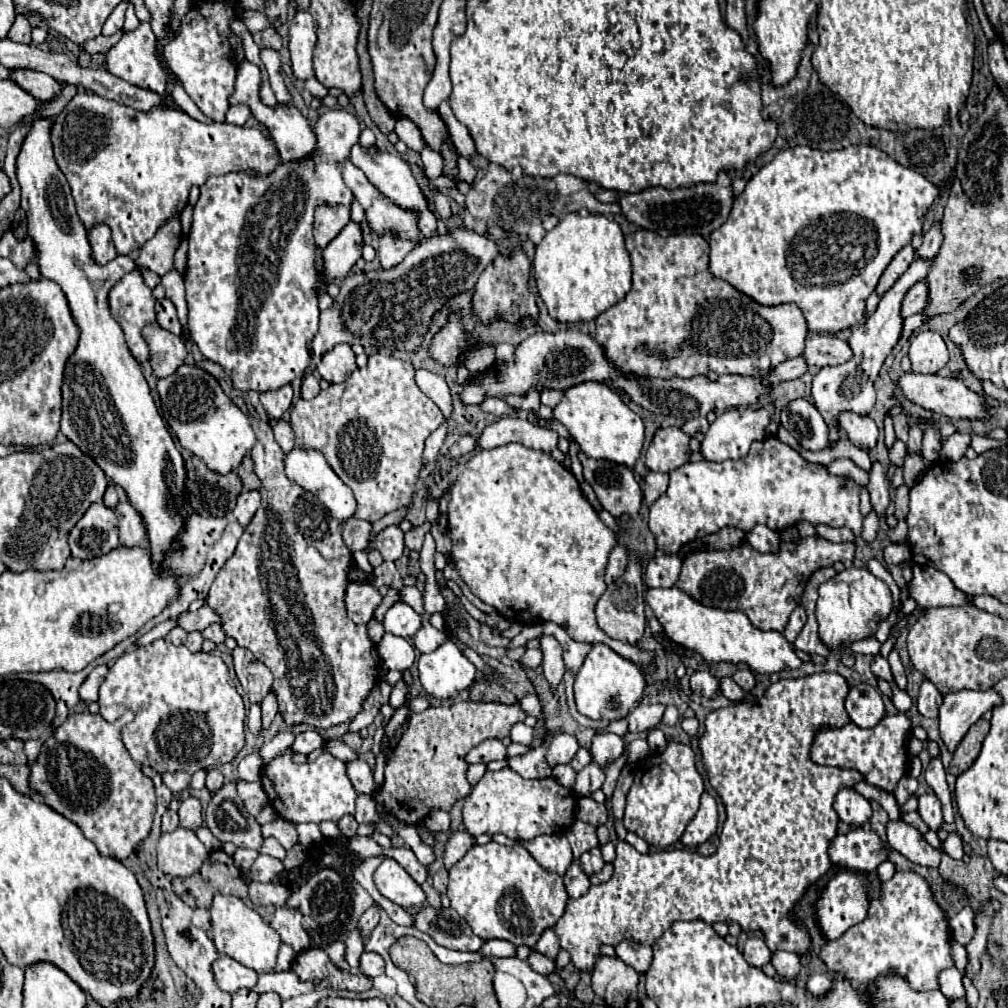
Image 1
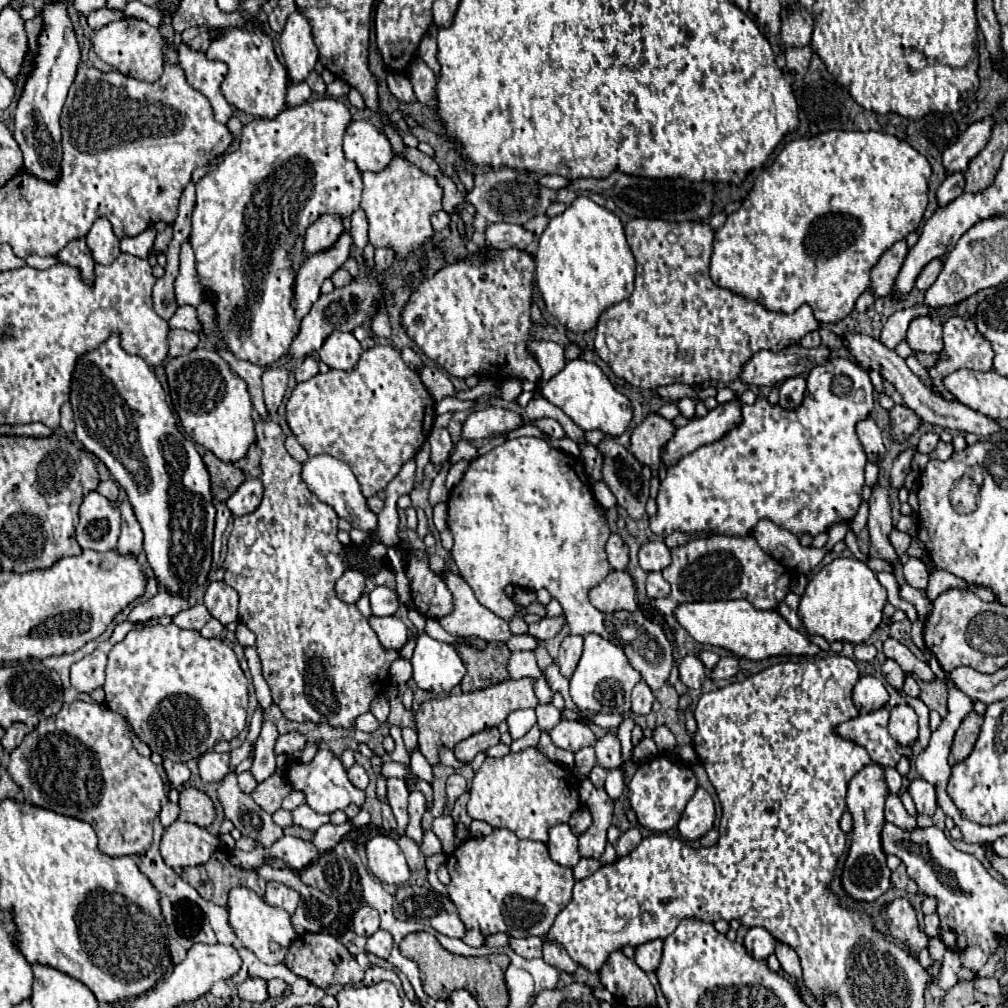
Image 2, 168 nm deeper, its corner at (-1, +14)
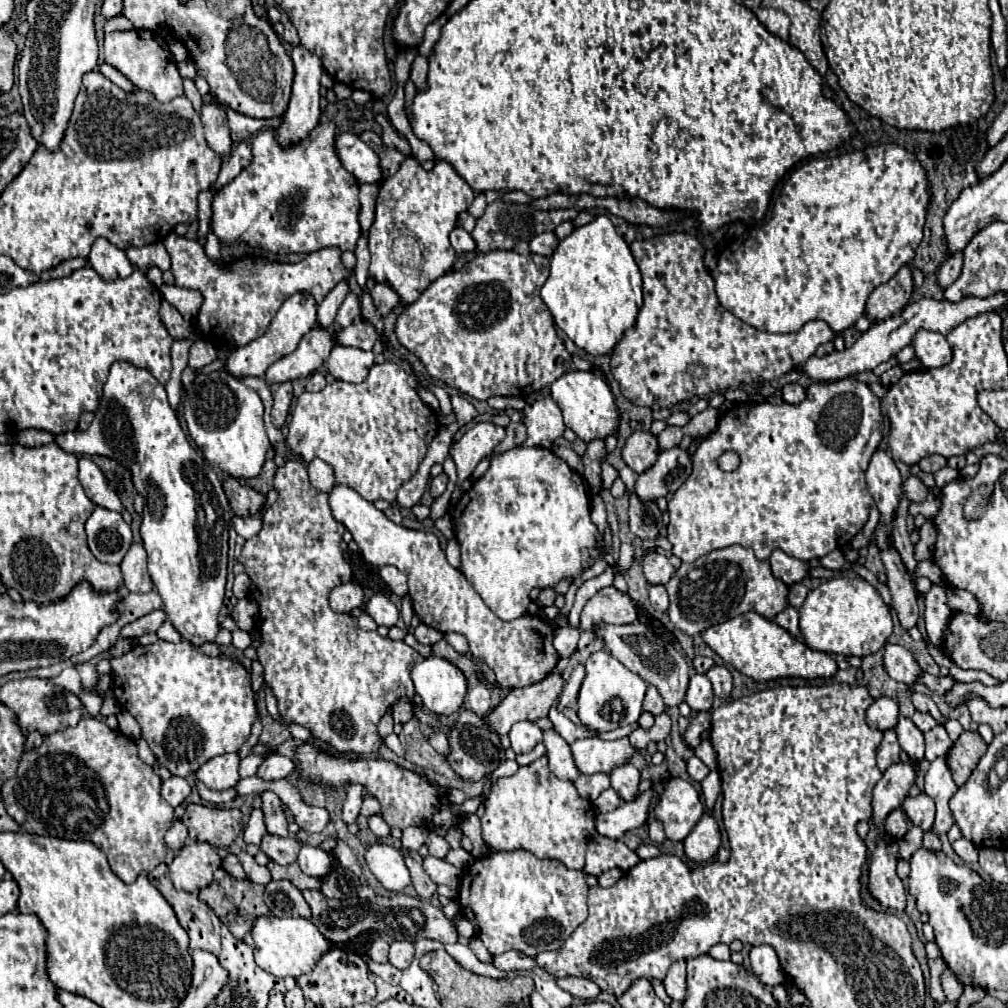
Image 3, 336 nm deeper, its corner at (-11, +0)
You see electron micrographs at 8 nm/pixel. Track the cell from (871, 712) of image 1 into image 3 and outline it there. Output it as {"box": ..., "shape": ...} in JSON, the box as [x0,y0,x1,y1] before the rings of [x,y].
{"box":[867,696,899,730],"shape":[[[881,696],[877,698],[869,708],[867,708],[867,724],[871,728],[877,728],[877,730],[891,730],[897,726],[897,718],[899,718],[899,708],[897,708],[897,702],[887,698],[887,696]]]}

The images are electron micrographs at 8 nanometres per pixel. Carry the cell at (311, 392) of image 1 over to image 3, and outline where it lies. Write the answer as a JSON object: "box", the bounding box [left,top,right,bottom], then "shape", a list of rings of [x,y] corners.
{"box":[307,372,325,392],"shape":[[[315,372],[307,378],[307,392],[319,392],[325,388],[325,376],[321,372]]]}

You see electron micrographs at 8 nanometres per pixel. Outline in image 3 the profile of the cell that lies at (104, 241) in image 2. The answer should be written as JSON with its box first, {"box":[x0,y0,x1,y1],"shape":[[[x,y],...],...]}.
{"box":[89,238,133,280],"shape":[[[105,238],[95,240],[95,244],[91,248],[91,254],[89,254],[89,264],[105,280],[127,278],[133,272],[133,264],[125,256],[125,252],[119,250],[117,246],[113,246]]]}

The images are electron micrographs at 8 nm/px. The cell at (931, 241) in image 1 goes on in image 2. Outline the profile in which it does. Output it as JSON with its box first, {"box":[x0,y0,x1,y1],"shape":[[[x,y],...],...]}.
{"box":[937,172,965,206],"shape":[[[953,172],[945,178],[945,182],[939,186],[939,192],[937,192],[937,200],[939,200],[939,206],[943,204],[949,204],[953,198],[957,198],[961,192],[963,192],[963,186],[965,186],[965,174],[963,172]]]}

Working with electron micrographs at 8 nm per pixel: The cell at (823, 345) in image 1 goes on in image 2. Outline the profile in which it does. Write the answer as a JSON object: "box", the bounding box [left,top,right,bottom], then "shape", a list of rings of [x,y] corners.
{"box":[843,334,1003,438],"shape":[[[843,334],[843,336],[845,336],[845,338],[849,340],[849,344],[851,344],[851,346],[849,346],[849,348],[851,348],[851,356],[853,356],[863,368],[871,368],[871,370],[881,372],[883,378],[887,378],[887,380],[897,388],[897,392],[903,396],[903,402],[905,402],[911,410],[915,410],[915,412],[921,416],[921,420],[931,422],[931,424],[937,424],[937,426],[941,426],[941,428],[949,428],[949,430],[973,432],[973,434],[983,436],[983,438],[987,438],[987,436],[991,436],[991,434],[1003,430],[997,420],[993,420],[993,418],[989,418],[989,416],[985,416],[985,414],[981,414],[981,412],[977,412],[977,410],[973,410],[973,408],[969,408],[969,406],[965,406],[965,404],[961,404],[961,402],[957,402],[957,400],[949,402],[949,400],[937,396],[935,392],[931,392],[931,390],[919,380],[919,376],[915,376],[915,374],[907,368],[905,360],[903,360],[901,356],[897,356],[893,350],[889,350],[887,346],[883,346],[879,340],[875,340],[875,338],[871,338],[871,336],[865,336],[865,334]]]}

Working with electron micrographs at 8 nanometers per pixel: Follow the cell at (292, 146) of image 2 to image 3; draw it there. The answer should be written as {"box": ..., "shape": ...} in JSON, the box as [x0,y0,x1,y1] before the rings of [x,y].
{"box":[211,120,361,254],"shape":[[[321,120],[307,138],[281,146],[277,130],[261,130],[253,138],[253,160],[241,174],[223,186],[213,198],[211,230],[219,238],[221,246],[245,244],[251,248],[263,248],[273,254],[289,252],[315,252],[325,246],[337,246],[341,250],[355,250],[361,238],[359,228],[359,182],[349,174],[337,154],[337,126],[331,120]]]}

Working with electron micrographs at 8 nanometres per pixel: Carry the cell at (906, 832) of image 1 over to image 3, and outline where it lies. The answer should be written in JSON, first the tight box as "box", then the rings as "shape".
{"box":[885,808,907,840],"shape":[[[901,808],[893,810],[893,812],[887,816],[887,820],[885,820],[885,830],[887,830],[889,836],[893,836],[893,838],[897,838],[897,840],[907,834],[907,816],[905,816],[905,812],[903,812]]]}

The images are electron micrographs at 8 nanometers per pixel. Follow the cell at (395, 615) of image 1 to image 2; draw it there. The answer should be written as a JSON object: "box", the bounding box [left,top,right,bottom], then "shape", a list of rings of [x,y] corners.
{"box":[369,586,399,616],"shape":[[[375,586],[369,592],[369,604],[371,604],[371,614],[375,616],[393,616],[399,608],[397,594],[385,586]]]}

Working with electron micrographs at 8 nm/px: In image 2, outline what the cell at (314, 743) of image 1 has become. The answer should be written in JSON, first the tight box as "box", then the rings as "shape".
{"box":[275,732,305,754],"shape":[[[289,732],[277,738],[275,754],[293,754],[305,746],[305,736],[299,732]]]}

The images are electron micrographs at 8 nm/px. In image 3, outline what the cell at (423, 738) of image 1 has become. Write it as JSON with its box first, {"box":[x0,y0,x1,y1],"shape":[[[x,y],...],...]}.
{"box":[481,674,563,736],"shape":[[[549,674],[545,680],[537,684],[511,690],[509,696],[481,720],[495,734],[499,736],[509,734],[511,726],[519,720],[545,718],[549,708],[557,702],[561,690],[563,690],[563,678],[559,674]]]}

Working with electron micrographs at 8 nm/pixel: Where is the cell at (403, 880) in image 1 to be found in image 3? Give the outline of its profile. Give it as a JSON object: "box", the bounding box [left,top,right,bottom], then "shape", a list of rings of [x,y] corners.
{"box":[365,844,411,892],"shape":[[[387,844],[369,846],[365,854],[365,862],[385,890],[403,892],[407,886],[411,886],[409,868],[405,866],[401,852],[395,850],[393,846]]]}

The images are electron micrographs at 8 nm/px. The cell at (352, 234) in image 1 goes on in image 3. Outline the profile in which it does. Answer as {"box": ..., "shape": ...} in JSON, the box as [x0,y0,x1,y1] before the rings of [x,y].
{"box":[225,292,317,378],"shape":[[[297,292],[297,294],[289,296],[289,298],[283,302],[283,306],[279,308],[279,312],[277,312],[277,316],[273,318],[271,326],[267,328],[267,332],[265,332],[261,338],[253,340],[253,342],[247,344],[247,346],[235,348],[235,350],[231,352],[231,356],[229,356],[227,362],[225,362],[225,370],[231,372],[231,374],[237,376],[237,378],[243,378],[243,376],[261,376],[261,378],[263,378],[263,376],[265,376],[265,370],[267,370],[273,362],[277,362],[279,358],[291,354],[291,352],[299,346],[301,338],[303,338],[315,324],[317,324],[317,302],[315,302],[315,298],[309,296],[309,294],[305,294],[305,292]]]}

